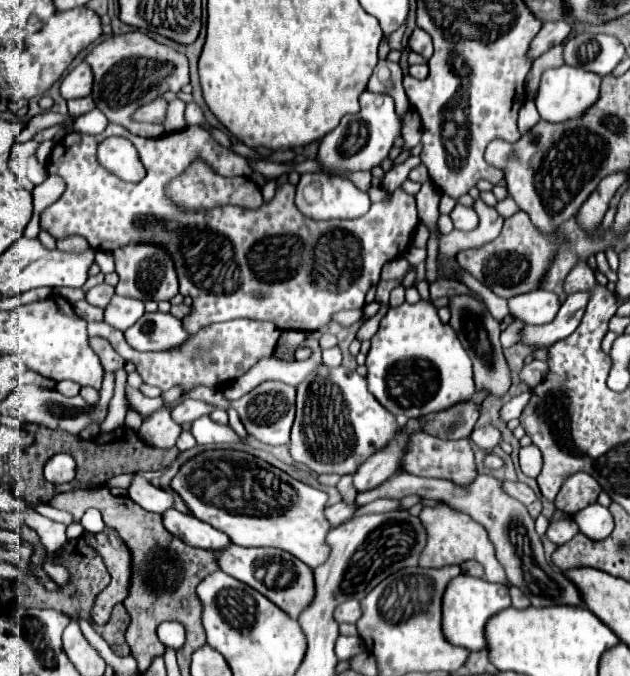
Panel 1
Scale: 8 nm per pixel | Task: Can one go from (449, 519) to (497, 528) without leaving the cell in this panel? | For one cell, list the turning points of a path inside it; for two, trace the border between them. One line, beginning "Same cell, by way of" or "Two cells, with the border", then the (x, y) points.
Two cells, with the border (441, 502), (447, 503), (456, 511), (467, 513), (474, 521), (483, 525), (488, 532), (490, 541), (494, 544), (496, 556)

